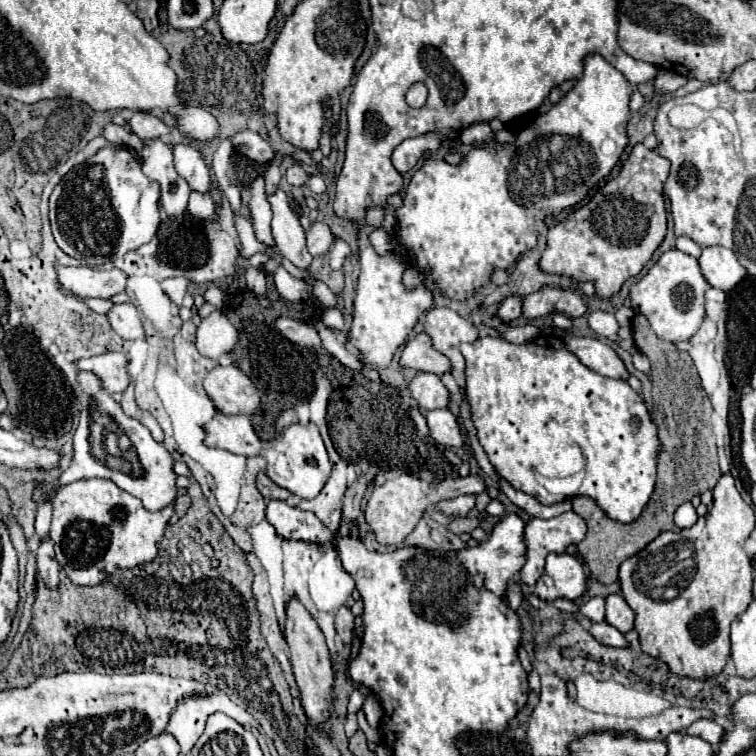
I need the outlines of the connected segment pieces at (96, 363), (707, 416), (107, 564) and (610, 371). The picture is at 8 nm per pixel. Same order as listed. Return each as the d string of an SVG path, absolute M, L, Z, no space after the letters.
M107 352L101 356L77 360L75 366L77 366L77 370L93 372L109 394L125 392L125 388L129 386L129 380L131 380L127 374L127 356L121 352Z
M635 314L633 322L633 338L649 362L651 362L651 382L653 382L653 422L657 426L661 448L657 452L657 482L641 516L629 524L621 524L611 520L589 496L575 496L573 510L583 516L587 522L587 536L579 542L579 556L583 556L585 564L589 566L591 574L601 584L613 584L619 580L619 566L623 560L631 558L639 550L643 550L651 540L655 540L661 532L671 530L677 532L679 528L673 522L673 512L679 504L691 500L695 494L703 494L711 490L721 472L717 460L717 446L715 436L711 432L711 402L701 388L699 374L691 362L691 356L683 350L677 350L675 344L663 342L651 330L647 318L643 314Z
M85 478L63 486L53 498L53 522L49 536L55 542L57 562L71 582L95 586L115 568L133 568L151 562L163 538L173 508L147 512L139 498L121 490L115 482L103 478Z
M563 336L565 348L579 358L581 364L585 364L587 368L609 376L609 378L621 378L627 380L629 372L625 370L621 358L615 354L615 350L597 340L597 338L585 338L585 336Z

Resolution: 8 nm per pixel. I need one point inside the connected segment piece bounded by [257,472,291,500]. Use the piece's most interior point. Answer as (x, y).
(267, 487)

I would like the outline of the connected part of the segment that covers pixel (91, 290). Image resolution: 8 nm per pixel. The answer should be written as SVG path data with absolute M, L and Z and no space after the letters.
M61 266L59 280L69 292L81 298L111 298L121 294L127 286L127 274L117 268L97 270L89 266Z

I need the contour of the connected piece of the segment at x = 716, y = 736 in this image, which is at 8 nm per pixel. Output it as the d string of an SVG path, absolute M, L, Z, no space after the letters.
M697 720L687 728L687 734L699 736L709 744L719 744L725 736L725 728L719 726L715 720Z

